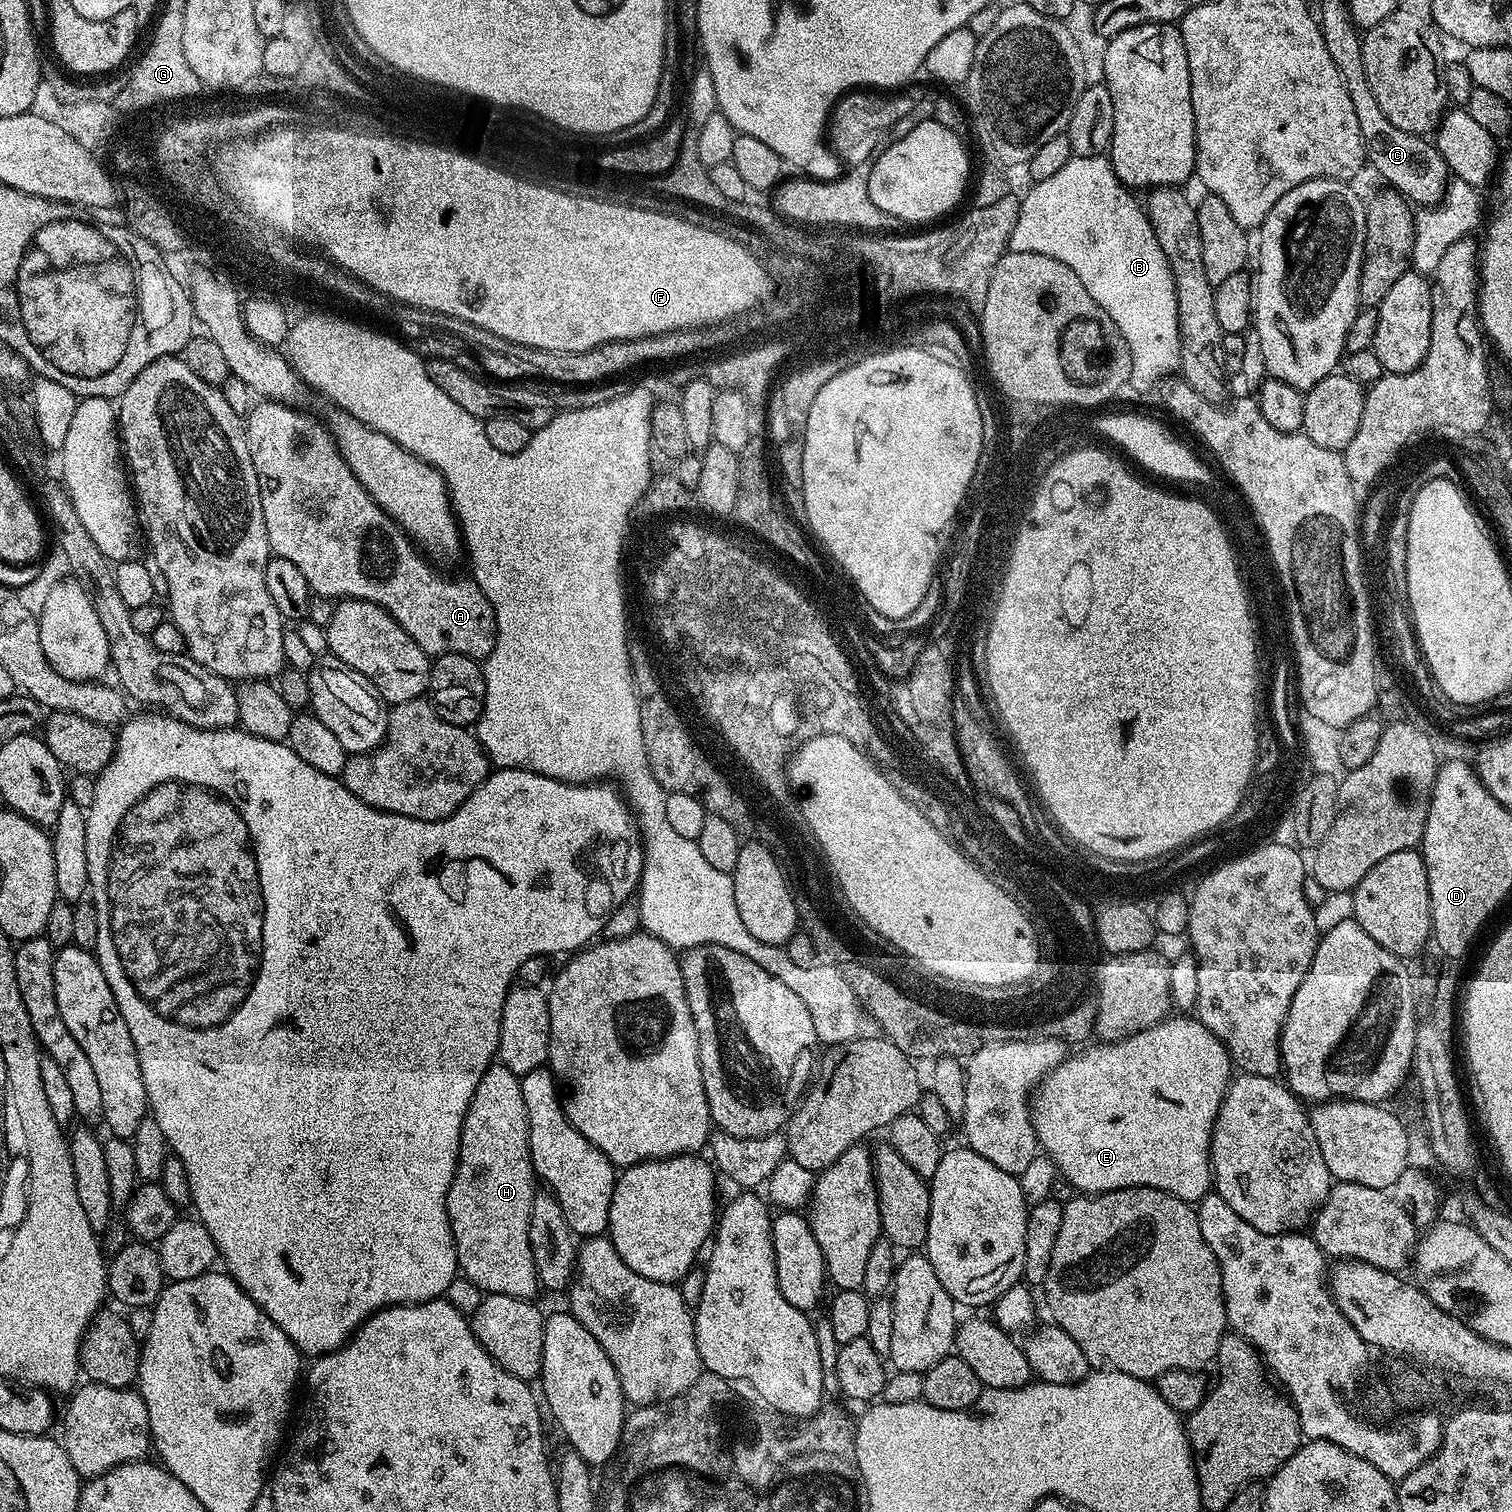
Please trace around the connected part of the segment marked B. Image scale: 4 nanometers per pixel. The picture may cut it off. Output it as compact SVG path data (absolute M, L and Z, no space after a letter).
M1104 154L1073 156L1056 174L1035 181L1031 186L1033 188L1023 193L1020 201L1020 213L1008 238L1008 248L1013 252L1046 254L1070 266L1070 270L1082 278L1082 284L1092 288L1092 296L1096 296L1098 306L1102 306L1102 310L1110 314L1114 326L1118 326L1132 359L1132 380L1155 385L1180 362L1178 306L1172 271L1162 254L1162 246L1158 246L1158 238L1141 201L1132 197L1135 195L1114 174L1111 159Z

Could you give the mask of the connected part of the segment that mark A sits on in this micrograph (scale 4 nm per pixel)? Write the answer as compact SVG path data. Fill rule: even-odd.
M264 400L251 405L251 409L246 417L246 431L248 433L248 449L250 450L250 462L254 462L254 474L258 478L258 490L260 491L260 502L262 504L262 518L266 524L266 534L268 535L269 549L275 555L286 558L286 562L294 562L298 570L302 573L302 578L306 578L309 589L317 596L331 596L333 598L349 598L351 600L369 600L378 606L382 606L422 646L422 650L427 652L429 657L435 658L442 654L462 654L469 656L471 660L483 661L492 652L492 647L496 641L496 615L482 590L477 586L476 581L471 578L465 580L455 580L452 576L443 576L439 572L439 567L433 566L422 555L419 548L409 540L405 532L400 529L395 520L391 520L384 511L370 498L370 494L354 478L350 466L342 458L342 454L336 448L336 441L332 439L332 433L328 431L323 423L320 424L299 407L290 404L278 404L274 400Z

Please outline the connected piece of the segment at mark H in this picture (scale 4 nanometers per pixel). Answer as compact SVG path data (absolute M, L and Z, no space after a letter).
M499 1062L489 1064L482 1074L462 1122L458 1164L448 1191L448 1221L452 1227L452 1243L456 1245L456 1263L462 1276L477 1284L481 1293L506 1294L527 1300L535 1297L541 1285L527 1233L534 1195L534 1173L528 1145L528 1115L526 1102L522 1102L520 1081L521 1077L515 1076Z

